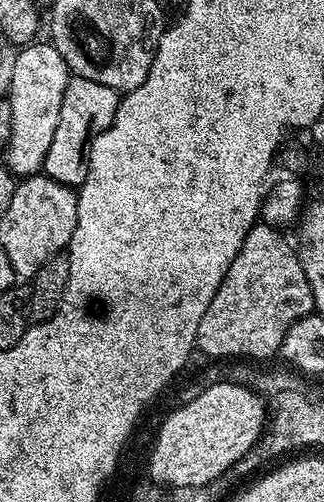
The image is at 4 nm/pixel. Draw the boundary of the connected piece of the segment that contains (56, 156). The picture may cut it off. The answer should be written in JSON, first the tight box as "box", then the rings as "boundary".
{"box":[44,76,118,188],"boundary":[[[76,76],[70,77],[63,92],[63,108],[59,108],[59,124],[55,128],[54,138],[51,139],[51,148],[47,148],[44,173],[59,184],[80,188],[87,180],[89,153],[93,141],[106,130],[111,120],[115,120],[118,101],[118,91],[107,88],[107,84]]]}

